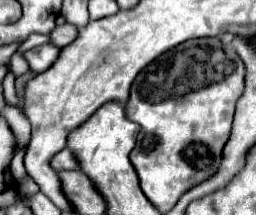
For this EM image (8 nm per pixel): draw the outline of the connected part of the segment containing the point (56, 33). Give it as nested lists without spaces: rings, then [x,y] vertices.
[[[63,24],[63,26],[57,26],[57,28],[49,34],[49,38],[51,38],[51,44],[63,48],[63,46],[67,46],[67,44],[71,44],[71,42],[75,40],[75,34],[77,34],[77,28],[75,28],[75,26]]]

